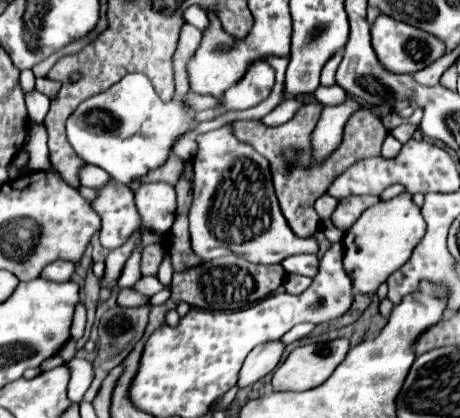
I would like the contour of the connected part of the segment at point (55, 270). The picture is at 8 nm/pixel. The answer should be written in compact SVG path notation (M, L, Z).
M56 260L52 264L48 264L40 278L46 278L46 280L52 280L52 282L66 282L70 280L70 276L74 274L74 262L66 262L66 260Z

